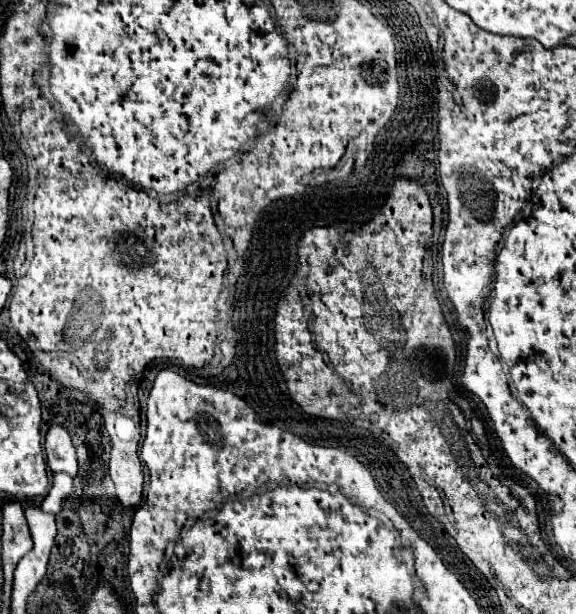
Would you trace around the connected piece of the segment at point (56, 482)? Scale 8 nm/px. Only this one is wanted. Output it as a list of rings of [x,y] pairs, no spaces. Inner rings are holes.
[[[55,474],[51,490],[41,502],[41,510],[49,514],[59,514],[63,510],[67,496],[71,494],[71,486],[73,486],[73,480],[67,474]]]

